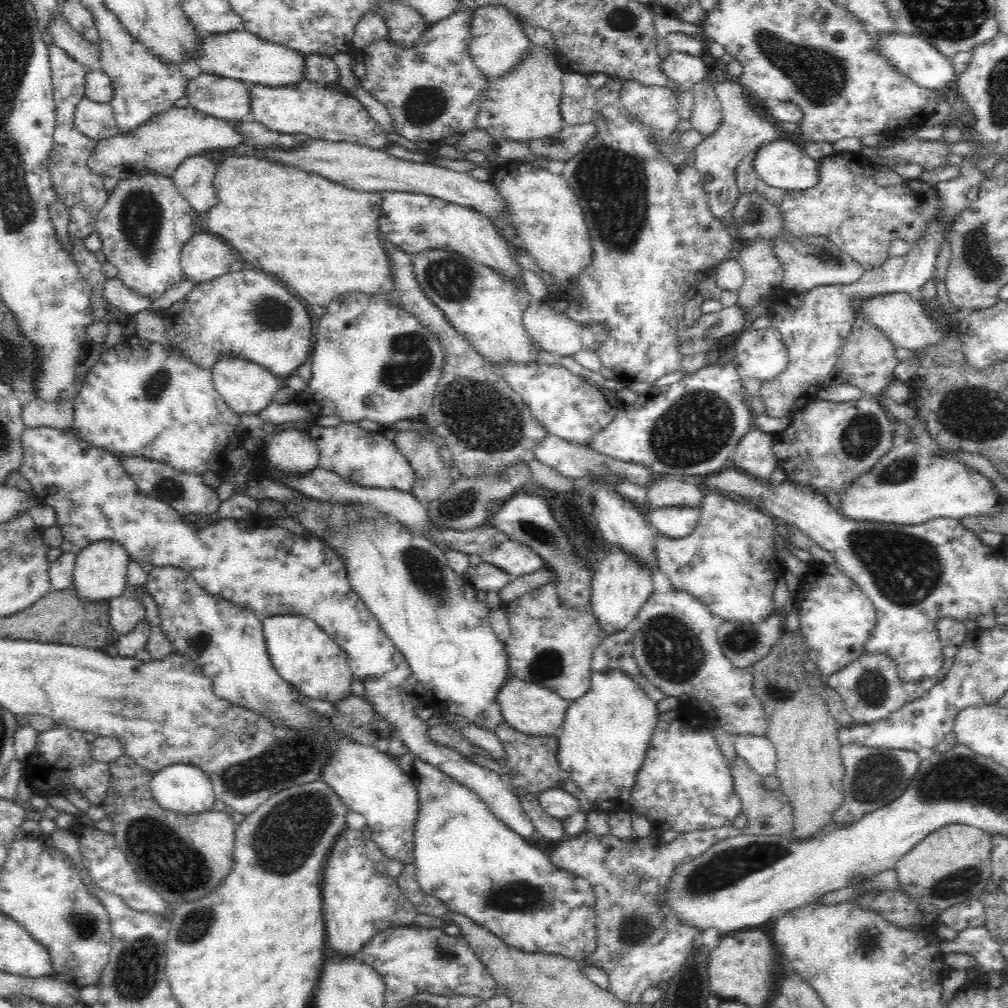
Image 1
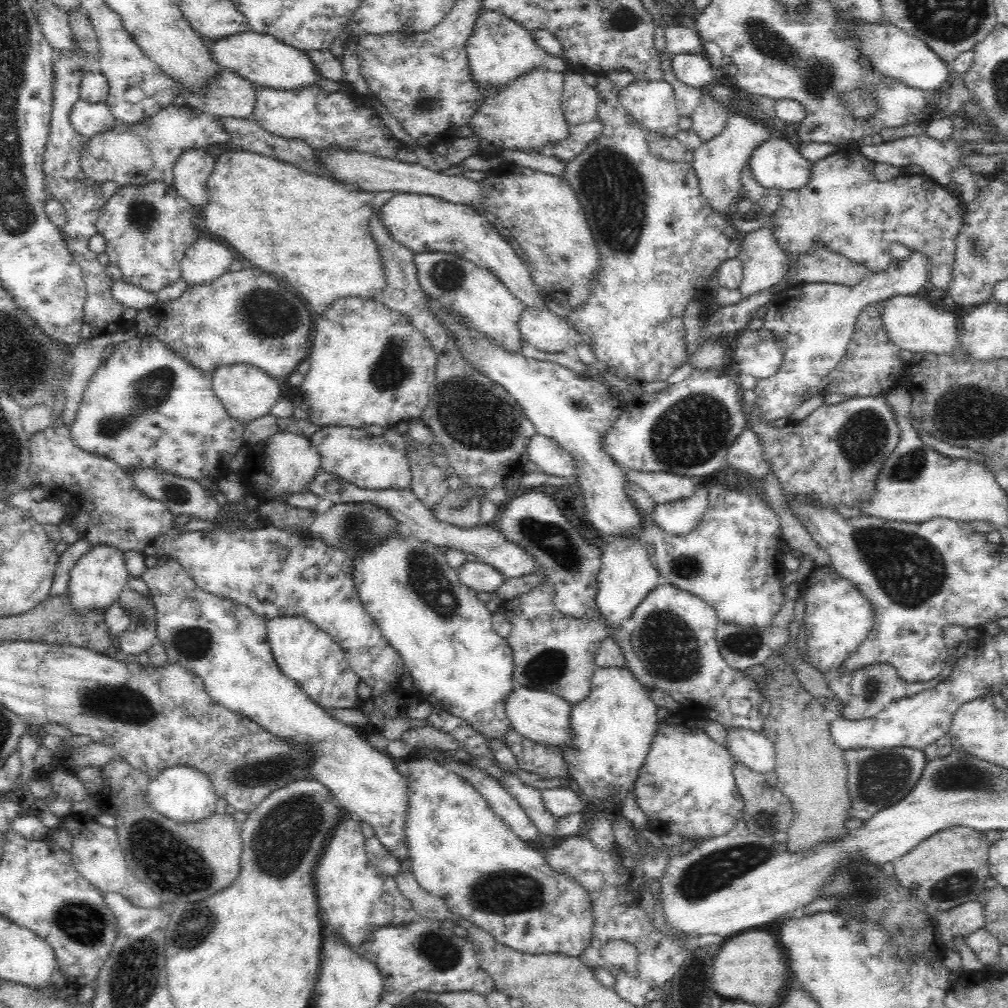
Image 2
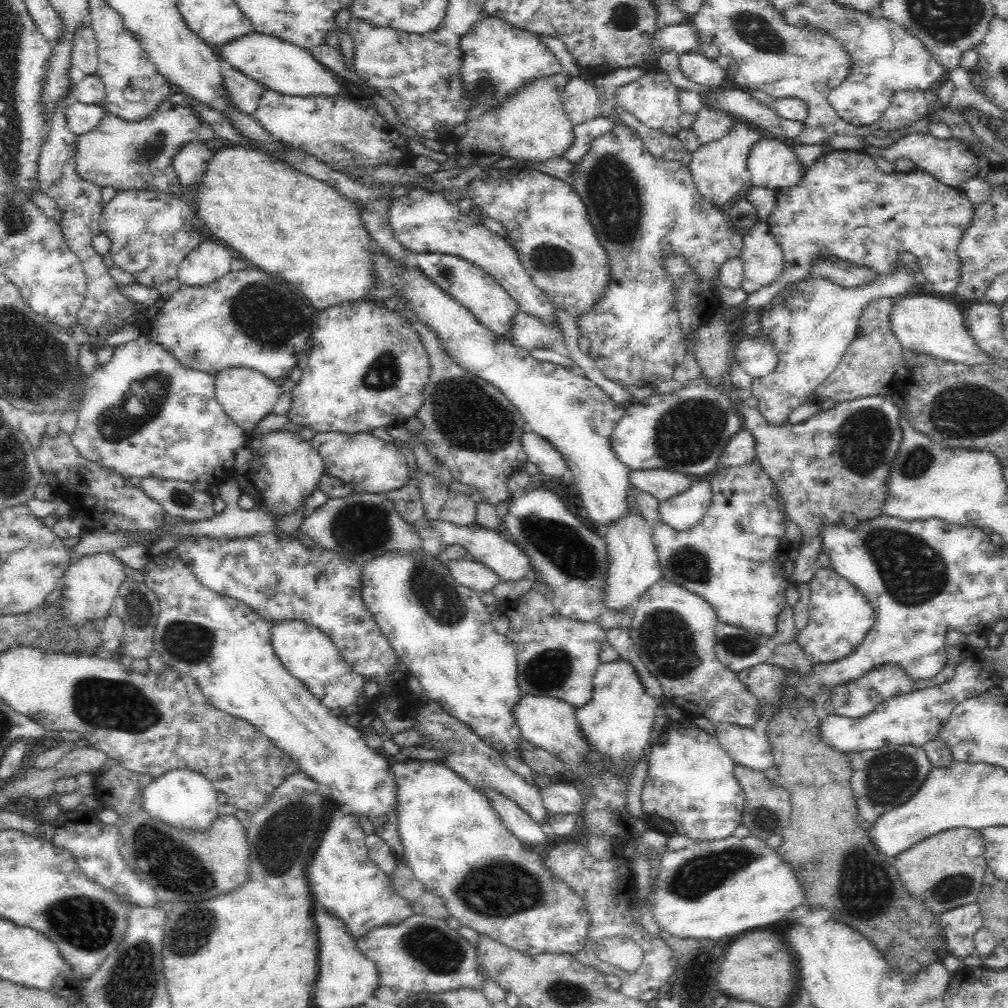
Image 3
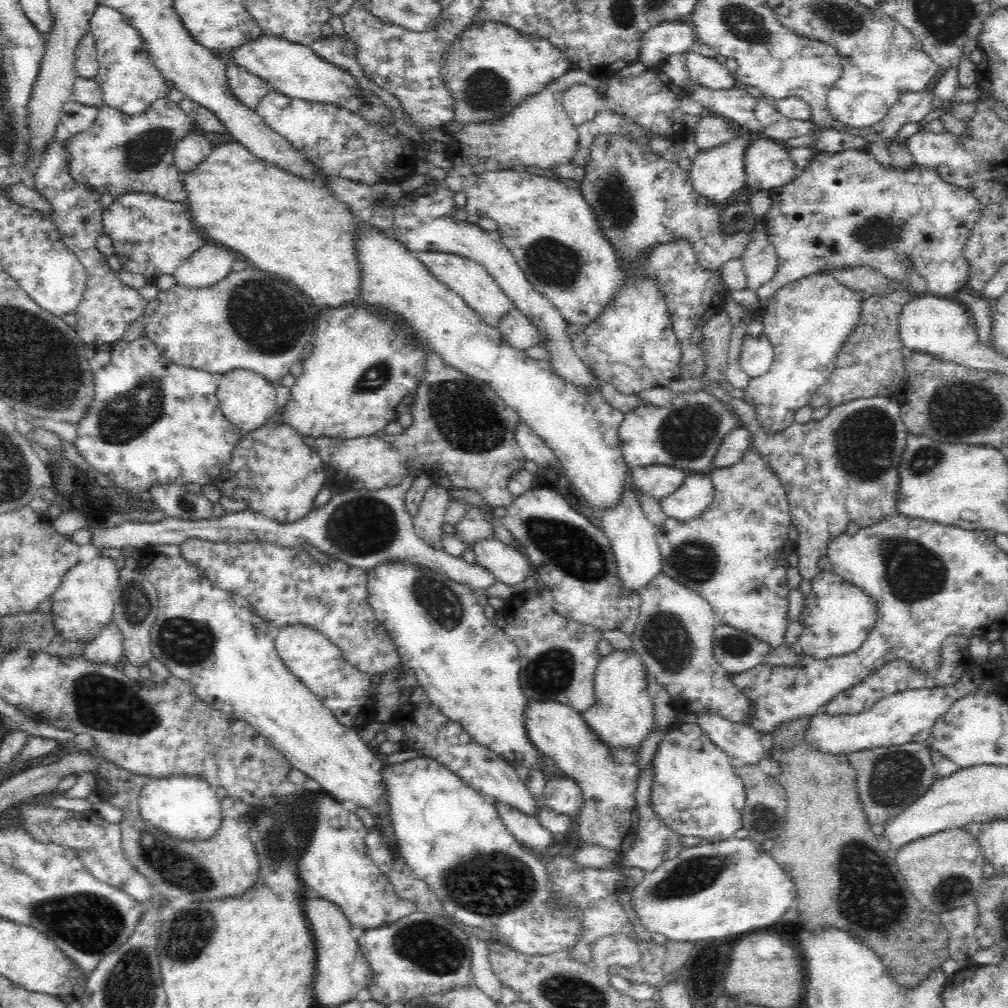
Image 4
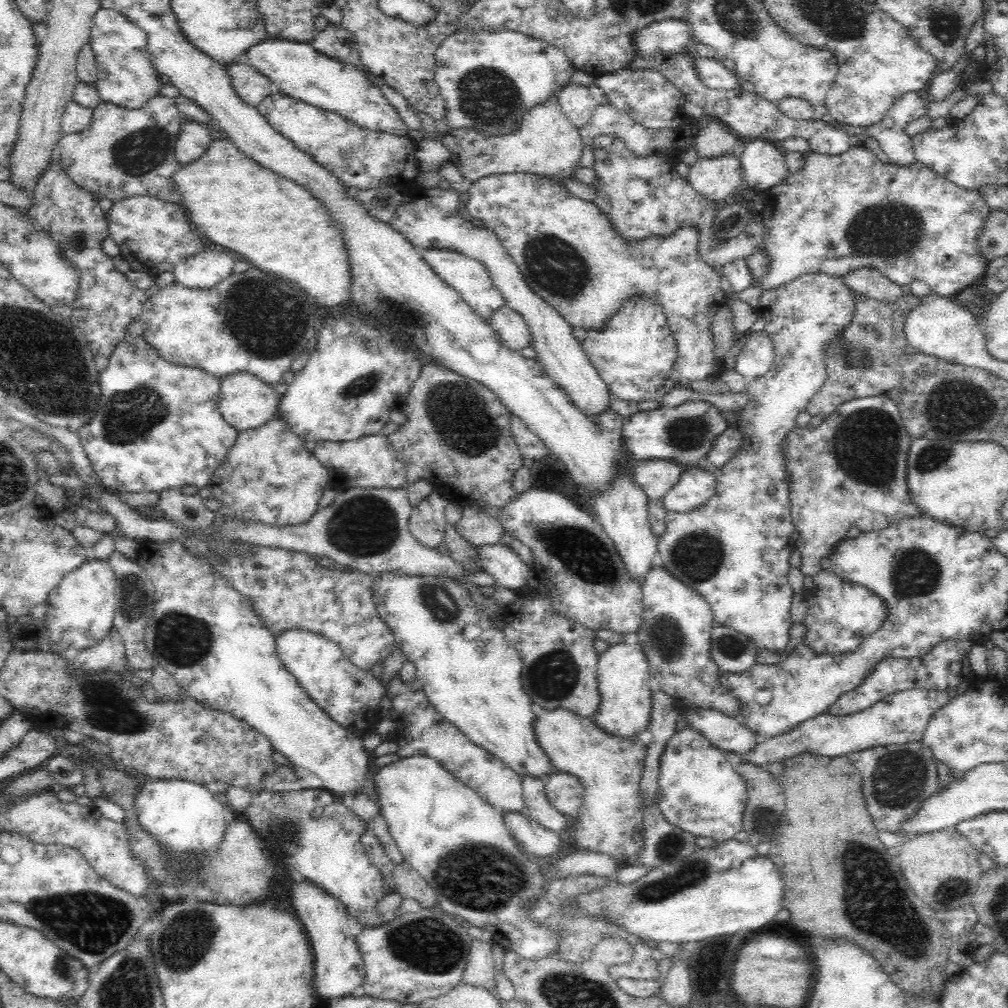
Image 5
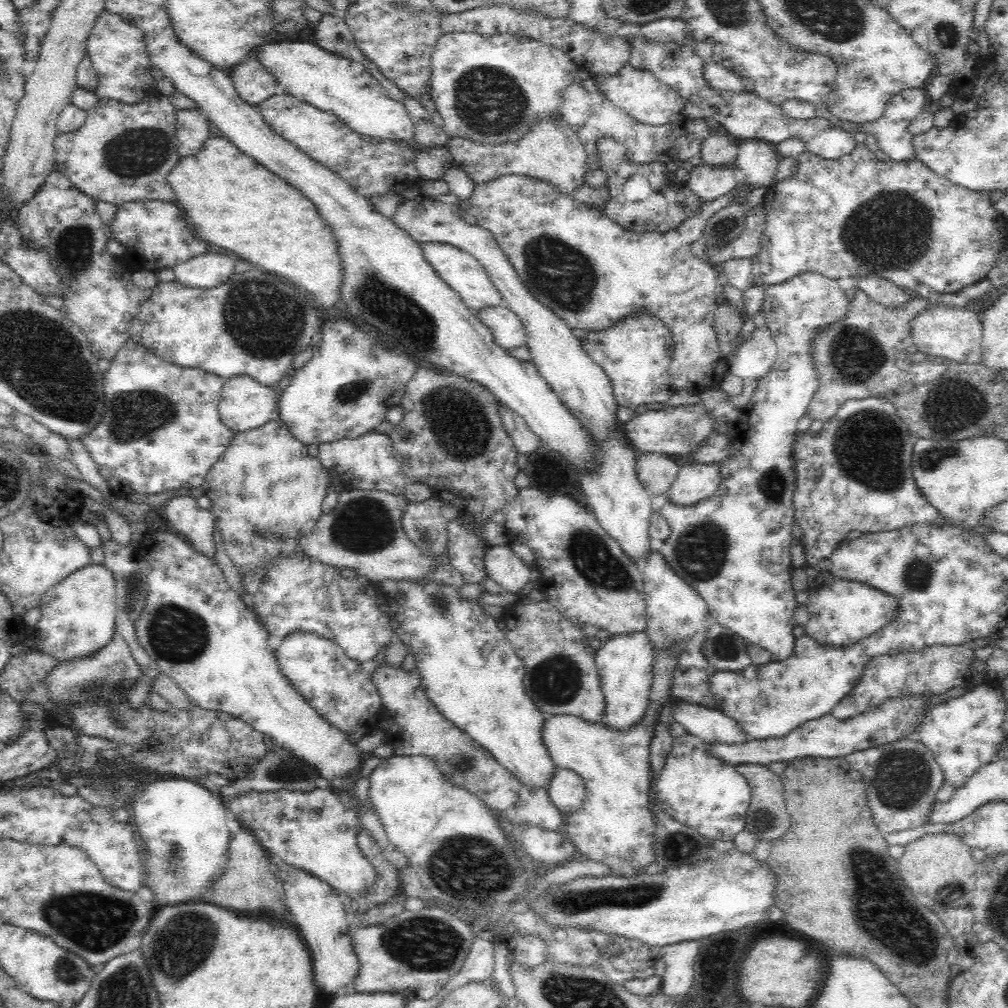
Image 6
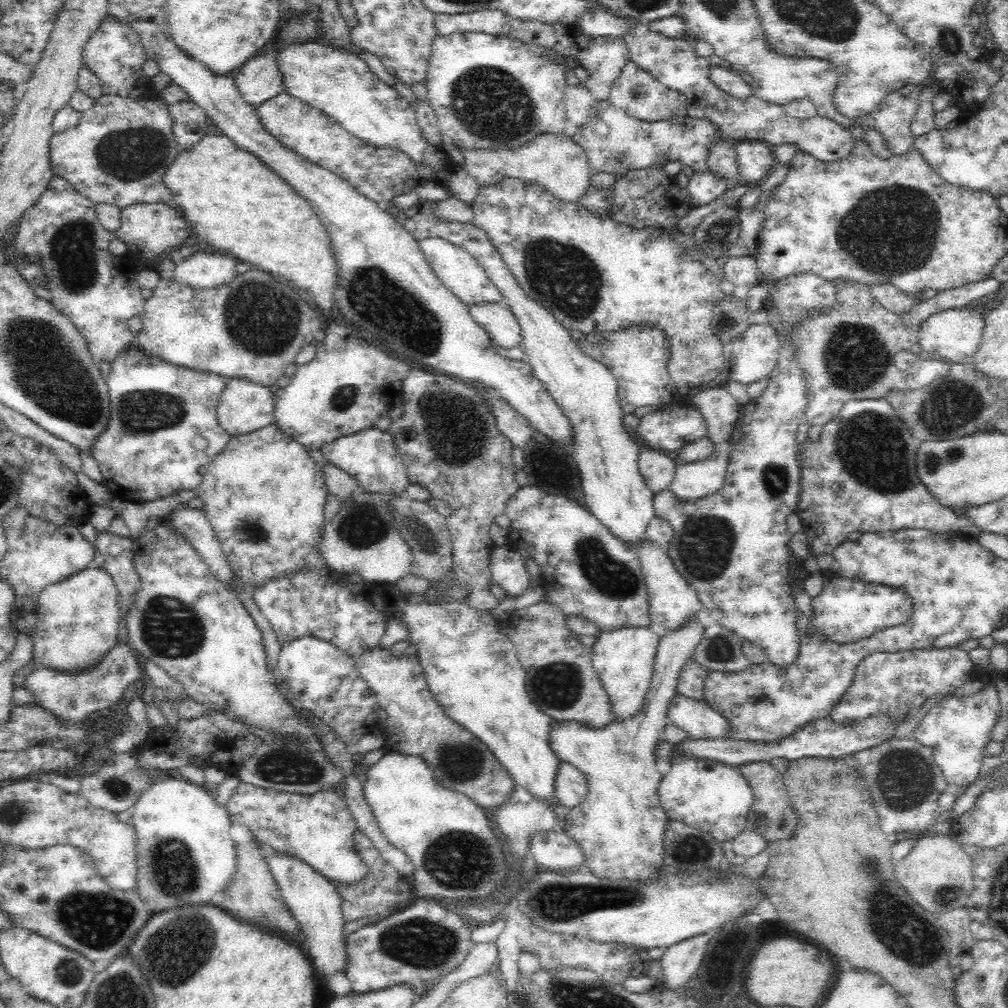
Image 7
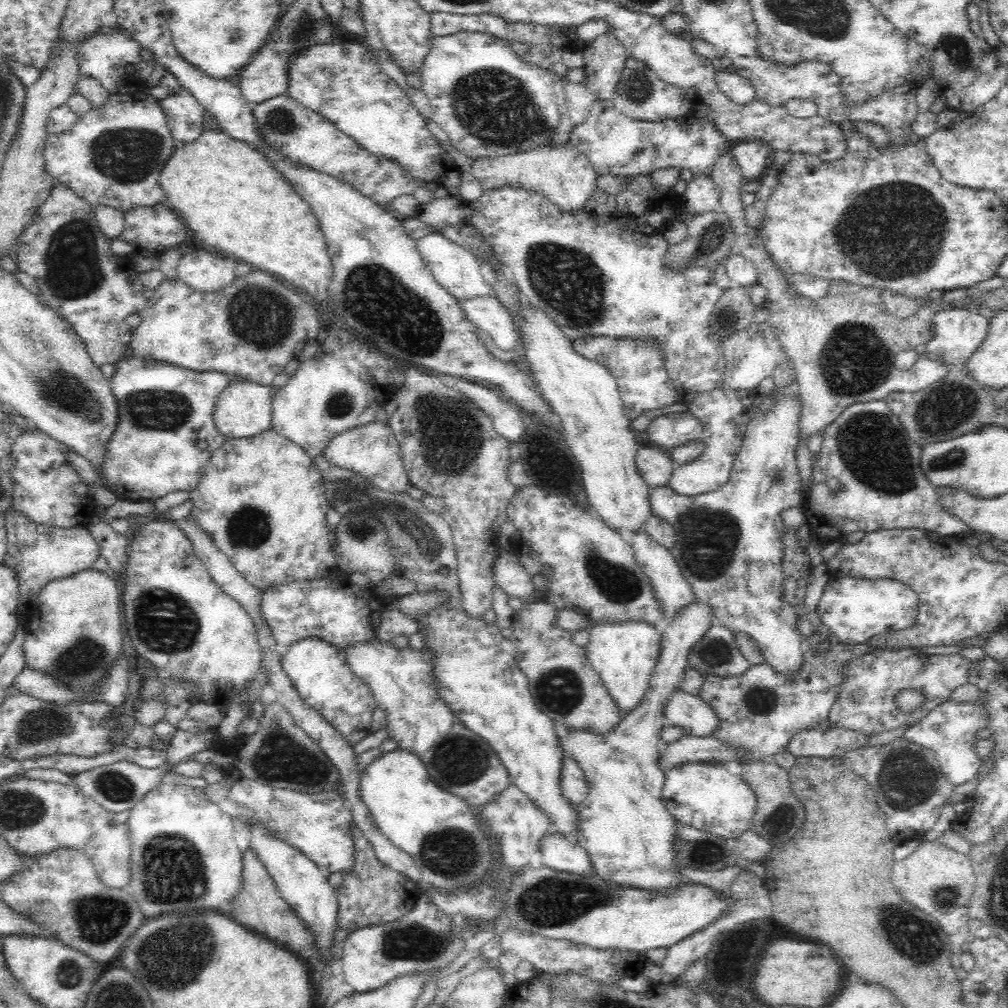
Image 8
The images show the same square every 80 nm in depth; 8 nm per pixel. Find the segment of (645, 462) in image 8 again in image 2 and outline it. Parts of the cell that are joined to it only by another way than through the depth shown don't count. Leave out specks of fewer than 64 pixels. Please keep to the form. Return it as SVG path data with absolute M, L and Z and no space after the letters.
M627 470L627 482L634 483L642 488L656 504L664 504L678 500L678 498L688 498L694 492L696 484L694 479L680 474L670 474L668 472L646 472L637 470Z

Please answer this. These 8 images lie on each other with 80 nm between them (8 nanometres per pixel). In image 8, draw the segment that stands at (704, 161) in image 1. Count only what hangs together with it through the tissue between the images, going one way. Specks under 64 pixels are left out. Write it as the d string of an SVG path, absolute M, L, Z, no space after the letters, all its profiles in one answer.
M710 175L693 177L687 183L686 191L683 194L683 201L684 209L690 214L713 211L719 206L719 189Z

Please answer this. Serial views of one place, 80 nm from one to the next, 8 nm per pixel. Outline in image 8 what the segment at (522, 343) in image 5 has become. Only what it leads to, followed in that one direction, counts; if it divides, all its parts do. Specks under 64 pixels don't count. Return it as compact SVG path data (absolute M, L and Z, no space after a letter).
M494 295L456 298L466 320L480 332L488 333L492 344L504 352L519 350L520 334L512 315Z

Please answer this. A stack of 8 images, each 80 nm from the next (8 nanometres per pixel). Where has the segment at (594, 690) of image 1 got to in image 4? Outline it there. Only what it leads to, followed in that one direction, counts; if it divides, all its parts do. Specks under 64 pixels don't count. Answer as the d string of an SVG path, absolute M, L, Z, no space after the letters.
M633 648L613 649L608 656L601 656L595 671L596 702L581 715L603 744L614 748L639 748L651 733L654 705L647 689L647 681L645 664Z

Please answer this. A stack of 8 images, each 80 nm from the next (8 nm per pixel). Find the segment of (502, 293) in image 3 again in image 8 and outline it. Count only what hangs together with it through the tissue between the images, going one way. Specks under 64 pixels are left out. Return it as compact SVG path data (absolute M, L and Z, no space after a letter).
M439 231L426 234L426 236L419 238L416 244L422 260L430 273L433 274L436 282L450 294L453 294L456 298L492 295L492 285L484 279L482 264L473 251L457 242L452 242Z

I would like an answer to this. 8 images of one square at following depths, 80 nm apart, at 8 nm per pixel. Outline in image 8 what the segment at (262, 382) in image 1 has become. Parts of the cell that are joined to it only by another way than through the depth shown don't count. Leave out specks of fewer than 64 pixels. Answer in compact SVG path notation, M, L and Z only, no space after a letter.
M232 380L230 386L221 392L213 407L213 422L218 433L225 439L250 438L271 430L273 386L262 386L258 383Z

